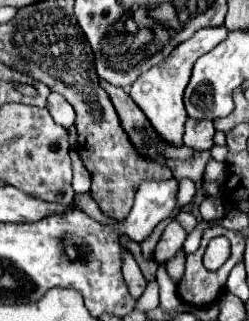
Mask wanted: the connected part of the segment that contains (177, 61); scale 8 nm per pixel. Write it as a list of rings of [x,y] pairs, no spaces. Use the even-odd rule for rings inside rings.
[[[224,25],[214,27],[214,29],[202,29],[202,31],[194,33],[194,37],[190,37],[190,41],[184,41],[182,45],[178,45],[178,49],[174,49],[174,53],[166,61],[162,61],[162,65],[156,65],[154,69],[142,73],[142,77],[138,77],[138,81],[132,85],[130,97],[140,105],[140,109],[148,117],[150,125],[156,129],[156,133],[168,145],[172,145],[172,147],[184,145],[182,135],[184,135],[184,123],[186,123],[186,109],[184,109],[182,93],[186,89],[186,81],[190,79],[190,69],[194,67],[196,59],[202,53],[208,53],[210,49],[214,49],[220,41],[226,39],[226,35],[228,35],[228,29]]]

